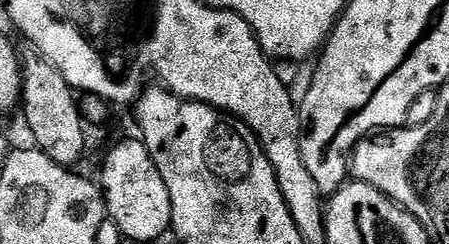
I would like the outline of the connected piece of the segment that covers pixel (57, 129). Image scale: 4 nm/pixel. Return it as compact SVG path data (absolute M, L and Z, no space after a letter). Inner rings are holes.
M39 56L25 57L22 62L22 85L20 97L22 111L28 121L28 130L32 133L35 149L40 150L50 160L60 166L75 167L75 162L84 154L84 145L88 138L84 135L86 119L78 101L77 91L62 76L62 72L53 62L47 62ZM77 98L77 102L76 102Z

